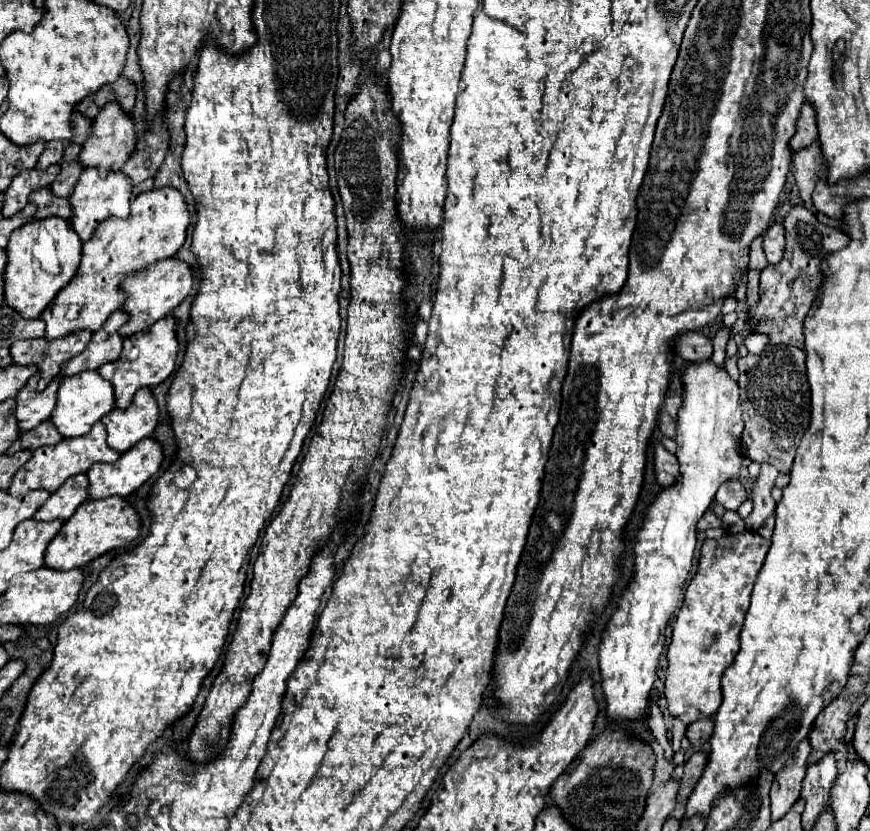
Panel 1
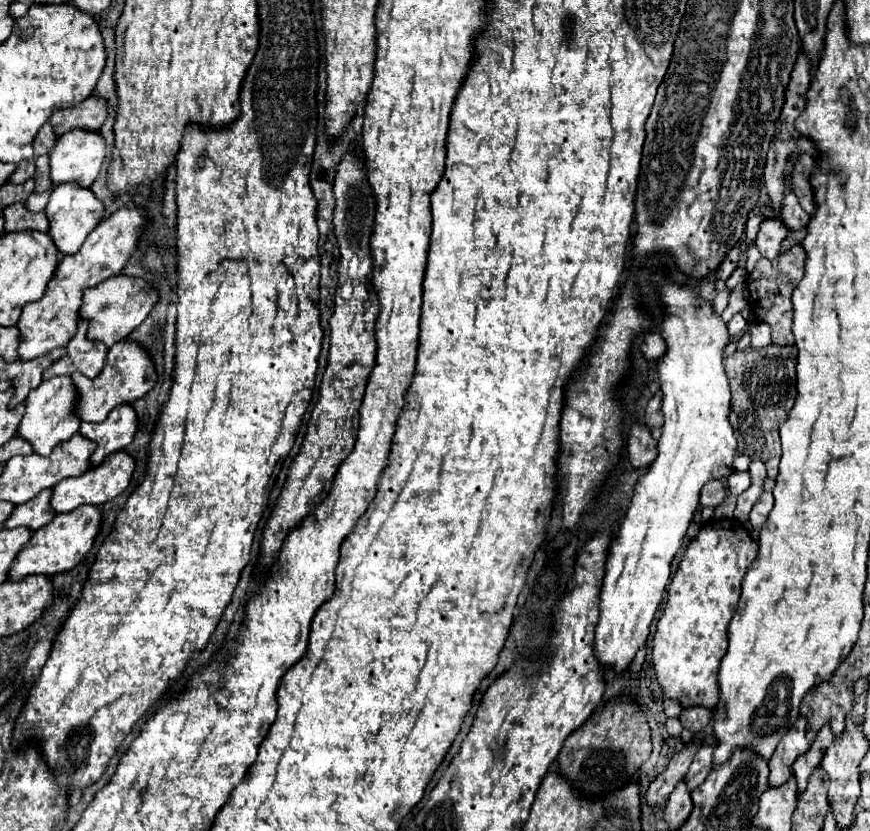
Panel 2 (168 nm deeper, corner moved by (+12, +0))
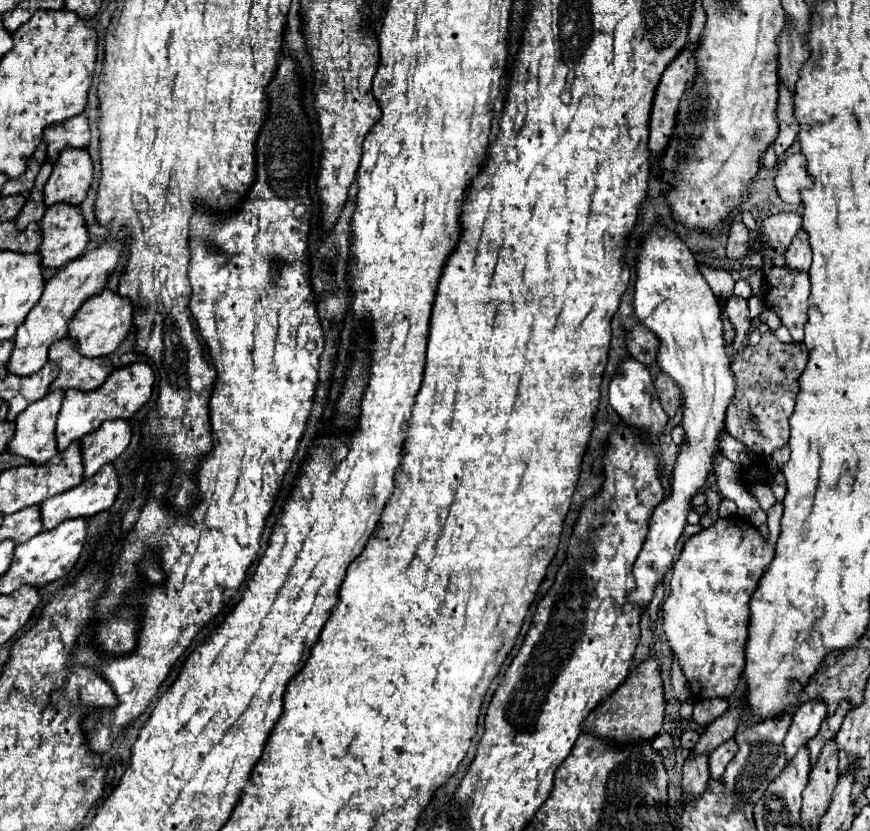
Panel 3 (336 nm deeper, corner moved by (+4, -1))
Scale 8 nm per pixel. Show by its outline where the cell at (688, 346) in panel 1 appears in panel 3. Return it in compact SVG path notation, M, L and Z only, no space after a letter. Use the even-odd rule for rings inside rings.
M642 324L634 326L628 336L626 336L626 346L628 352L642 364L652 364L656 360L656 352L658 352L658 338L654 336L654 332L650 332L648 328L644 328Z

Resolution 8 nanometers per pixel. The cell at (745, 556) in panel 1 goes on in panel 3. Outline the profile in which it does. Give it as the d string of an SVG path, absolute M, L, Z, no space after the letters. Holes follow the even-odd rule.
M718 518L716 524L702 528L698 534L684 542L678 560L672 564L670 596L662 606L662 618L670 648L676 652L676 660L680 662L682 672L696 696L728 698L736 690L744 670L744 644L748 640L750 624L750 596L756 592L758 582L772 558L774 546L752 524L740 518Z

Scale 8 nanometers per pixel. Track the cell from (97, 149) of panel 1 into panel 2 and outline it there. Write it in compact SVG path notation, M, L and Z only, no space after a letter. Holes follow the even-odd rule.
M68 131L50 153L50 177L54 185L76 181L90 187L104 163L104 137L98 131Z

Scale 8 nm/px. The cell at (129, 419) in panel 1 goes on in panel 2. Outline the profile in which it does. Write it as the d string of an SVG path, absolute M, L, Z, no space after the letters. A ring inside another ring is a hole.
M122 403L108 415L104 423L82 423L80 433L92 441L96 441L96 449L90 457L92 465L100 465L110 453L126 449L132 443L134 433L138 429L138 415L130 403Z

